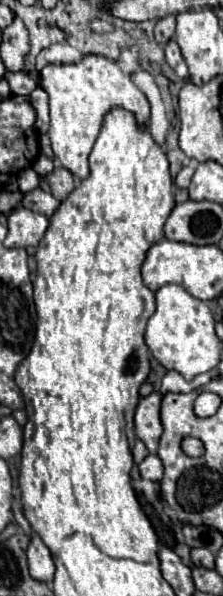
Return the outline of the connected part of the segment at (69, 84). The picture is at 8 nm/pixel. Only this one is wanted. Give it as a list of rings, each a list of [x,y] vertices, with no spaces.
[[[84,55],[80,63],[72,65],[46,65],[40,71],[38,85],[50,97],[50,129],[48,137],[52,141],[52,151],[56,159],[66,167],[76,179],[86,179],[88,155],[100,133],[102,119],[112,107],[124,107],[132,111],[140,125],[148,123],[150,105],[146,95],[132,83],[130,75],[122,73],[120,67],[102,55]]]

